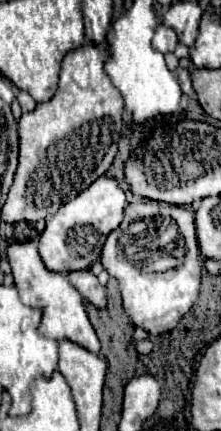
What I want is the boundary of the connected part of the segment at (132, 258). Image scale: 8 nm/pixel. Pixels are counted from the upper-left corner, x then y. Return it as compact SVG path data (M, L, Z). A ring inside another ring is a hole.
M143 201L139 205L129 205L125 211L123 223L109 233L103 251L101 263L119 281L119 291L123 295L123 307L131 317L135 327L145 329L147 333L165 333L171 331L185 313L193 307L199 297L199 279L203 257L199 253L193 211L181 205L165 205L159 201ZM149 213L165 213L163 221L153 221L149 227ZM167 223L175 223L177 235L183 239L183 261L181 263L161 263L161 249L153 249L153 241L161 237L161 231Z

